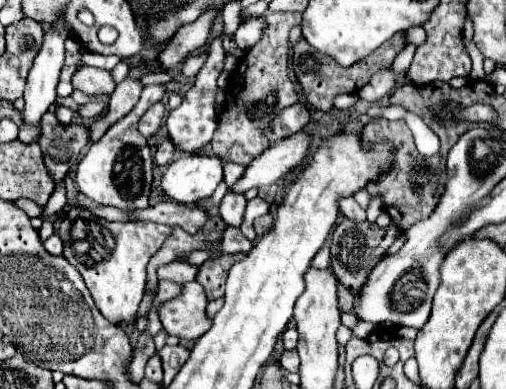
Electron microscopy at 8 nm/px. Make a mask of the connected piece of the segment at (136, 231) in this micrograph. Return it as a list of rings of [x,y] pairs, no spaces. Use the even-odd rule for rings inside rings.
[[[76,205],[62,219],[58,235],[64,243],[64,257],[80,271],[100,313],[114,323],[136,321],[146,285],[146,265],[170,235],[170,227],[144,221],[108,223]]]

